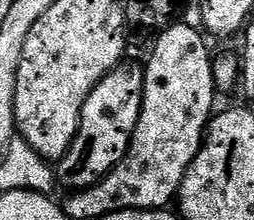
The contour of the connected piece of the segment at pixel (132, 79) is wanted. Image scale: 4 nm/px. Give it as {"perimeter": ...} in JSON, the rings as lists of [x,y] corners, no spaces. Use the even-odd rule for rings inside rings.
{"perimeter":[[[126,61],[117,66],[87,96],[81,113],[81,123],[77,129],[71,148],[62,156],[55,166],[55,182],[58,187],[80,192],[91,188],[123,160],[127,148],[131,144],[131,136],[135,132],[135,124],[139,124],[139,112],[143,108],[143,88],[145,87],[144,65]]]}

